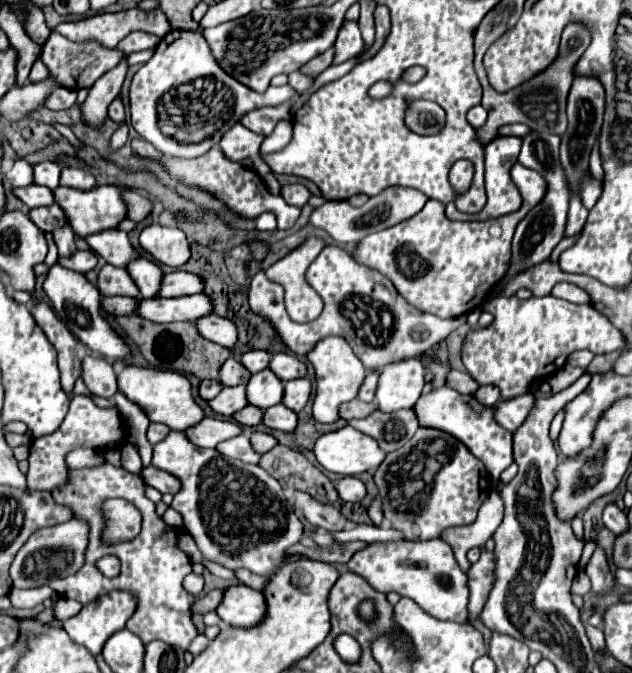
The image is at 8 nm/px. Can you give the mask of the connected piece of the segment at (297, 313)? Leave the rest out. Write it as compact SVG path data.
M310 238L266 270L266 276L270 280L284 286L286 310L294 322L310 322L318 318L323 310L324 304L320 296L306 282L306 270L322 248L322 240Z

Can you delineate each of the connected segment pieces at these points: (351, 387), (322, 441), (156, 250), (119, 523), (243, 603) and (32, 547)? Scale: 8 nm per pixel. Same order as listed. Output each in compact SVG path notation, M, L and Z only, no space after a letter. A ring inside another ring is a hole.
M328 336L320 340L314 352L308 354L308 360L316 368L316 398L314 398L314 418L322 424L332 424L340 420L340 406L358 398L362 380L366 378L366 368L352 352L352 348L340 336Z
M352 426L320 436L316 440L314 454L326 470L342 476L376 470L386 458L386 452L376 440L372 440L372 436L364 436Z
M150 224L140 232L140 246L154 256L156 262L178 268L190 258L190 244L180 228Z
M108 498L102 502L102 542L104 544L118 544L130 542L140 532L140 512L122 498Z
M238 584L226 590L226 596L216 612L228 626L254 628L266 618L268 604L260 590Z
M68 520L64 524L42 528L18 550L12 566L10 578L14 588L40 588L50 582L52 576L68 576L82 566L84 550L88 544L88 528L84 520Z

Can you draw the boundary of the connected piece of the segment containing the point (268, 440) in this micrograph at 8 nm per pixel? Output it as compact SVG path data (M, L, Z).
M254 432L252 438L250 438L250 442L252 442L254 450L260 452L260 454L272 450L272 448L278 444L278 440L276 440L272 434L266 434L266 432Z

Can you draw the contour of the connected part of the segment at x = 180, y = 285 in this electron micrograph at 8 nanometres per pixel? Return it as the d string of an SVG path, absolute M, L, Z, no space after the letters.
M176 270L164 276L160 296L164 298L178 298L178 296L188 296L188 294L198 294L204 290L204 280L198 274Z

